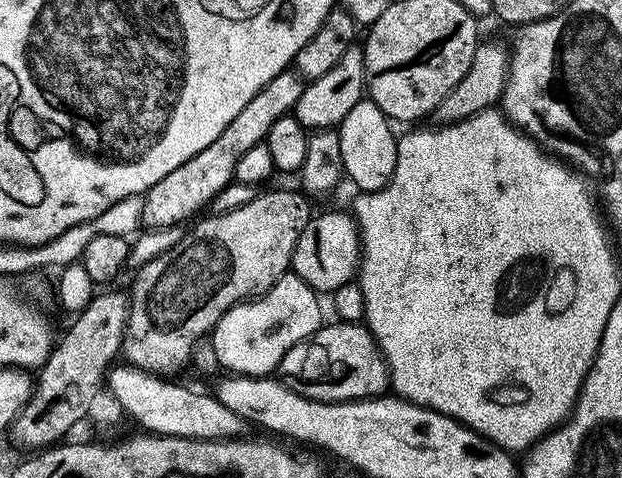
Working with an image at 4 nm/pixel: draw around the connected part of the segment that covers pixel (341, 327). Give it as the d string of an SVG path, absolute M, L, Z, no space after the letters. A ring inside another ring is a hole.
M339 321L328 325L321 326L282 357L278 366L280 382L294 393L318 403L353 403L355 399L383 396L390 387L388 364L367 326Z

